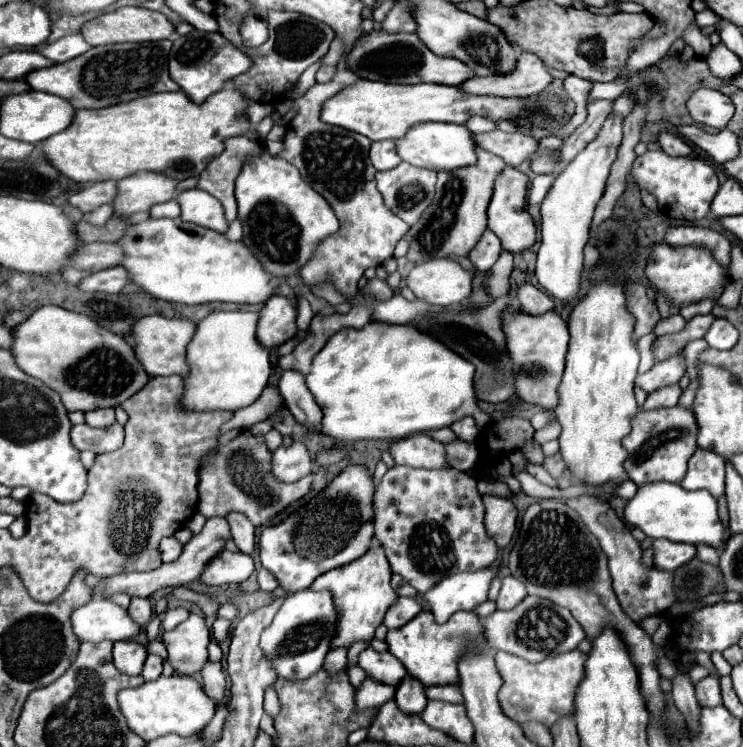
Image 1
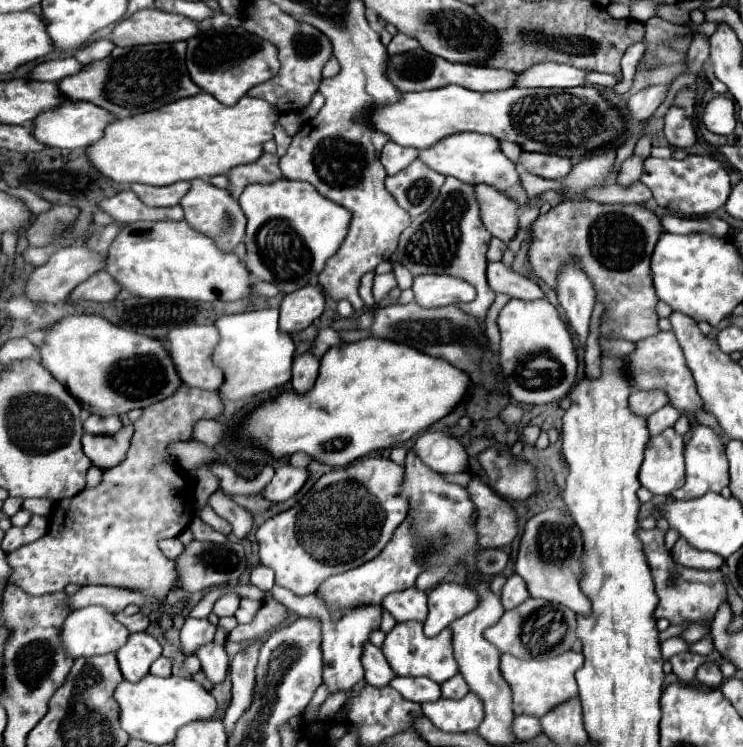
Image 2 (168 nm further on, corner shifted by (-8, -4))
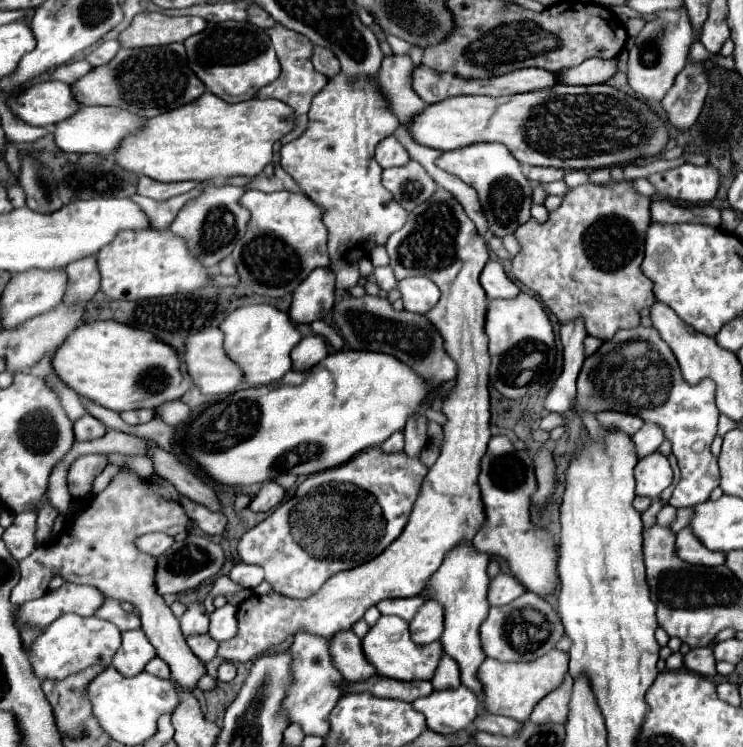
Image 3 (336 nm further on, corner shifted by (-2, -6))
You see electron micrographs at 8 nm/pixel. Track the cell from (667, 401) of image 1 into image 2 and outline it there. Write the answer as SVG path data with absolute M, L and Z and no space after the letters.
M666 404L664 408L660 408L658 412L654 412L652 416L648 416L648 430L650 436L660 434L662 430L674 426L674 422L680 418L680 412L676 408L672 408L670 404Z

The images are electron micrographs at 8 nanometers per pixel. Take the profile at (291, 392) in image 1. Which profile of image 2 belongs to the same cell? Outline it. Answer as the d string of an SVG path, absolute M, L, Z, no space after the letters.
M304 352L294 358L290 382L296 390L296 394L306 394L312 388L312 384L316 382L316 376L318 376L318 364L320 364L320 360L316 356L312 356L310 352Z

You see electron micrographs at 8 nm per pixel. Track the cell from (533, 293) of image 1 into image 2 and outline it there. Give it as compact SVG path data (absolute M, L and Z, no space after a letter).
M490 262L486 270L488 284L494 292L508 294L510 298L520 298L520 300L542 300L546 294L538 286L538 282L516 274L514 270L508 270L502 262Z

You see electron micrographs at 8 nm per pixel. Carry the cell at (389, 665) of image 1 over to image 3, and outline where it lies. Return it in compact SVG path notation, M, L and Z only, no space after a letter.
M342 630L330 638L330 656L334 668L350 682L362 682L376 674L362 652L360 638L352 630Z

